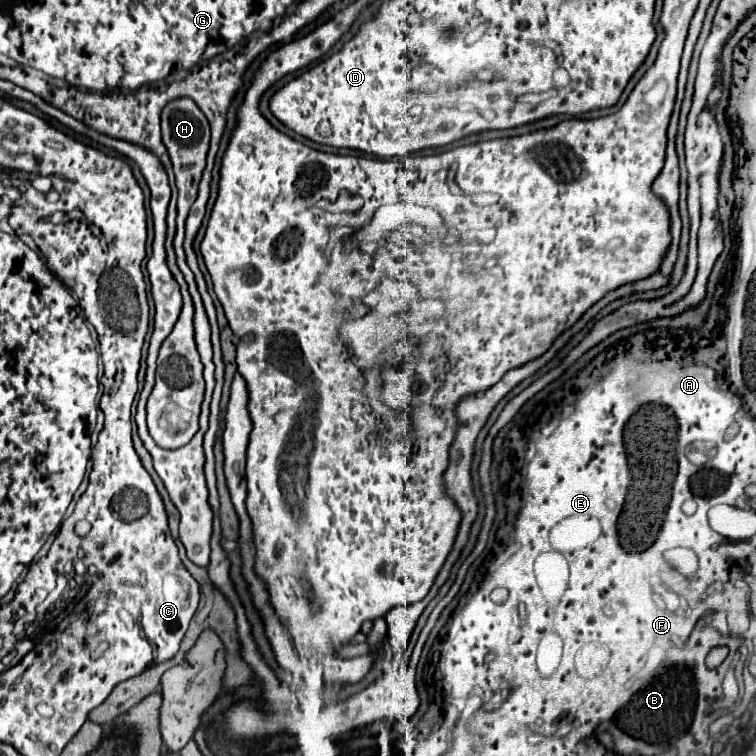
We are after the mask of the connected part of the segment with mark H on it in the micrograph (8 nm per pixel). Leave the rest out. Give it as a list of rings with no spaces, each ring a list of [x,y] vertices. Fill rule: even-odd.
[[[174,99],[170,101],[164,111],[162,111],[162,141],[168,149],[168,155],[174,165],[174,175],[176,175],[176,187],[178,187],[178,219],[176,219],[176,239],[178,245],[176,249],[184,249],[184,225],[186,217],[190,213],[192,203],[196,201],[198,195],[198,183],[202,177],[202,171],[206,167],[206,155],[210,147],[210,125],[204,113],[192,105],[192,99]]]

